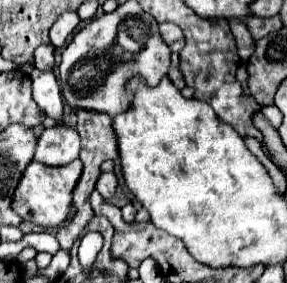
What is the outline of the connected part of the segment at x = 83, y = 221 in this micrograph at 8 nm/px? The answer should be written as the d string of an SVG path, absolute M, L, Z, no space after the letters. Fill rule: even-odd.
M76 109L76 117L78 117L76 129L78 129L78 133L82 137L80 161L84 163L84 169L82 169L82 175L80 175L76 187L74 187L74 193L72 193L72 205L74 205L76 213L74 213L74 217L66 225L58 227L58 231L56 231L56 239L58 239L58 243L60 243L60 247L64 251L72 249L74 241L80 237L80 233L84 231L84 227L94 217L94 211L92 211L92 207L88 203L88 197L94 191L94 183L96 183L96 179L100 175L100 163L106 161L106 159L116 159L118 157L118 147L116 147L116 141L114 141L114 133L110 129L110 121L112 119L110 119L108 113L94 113L94 111L86 111L86 109Z

